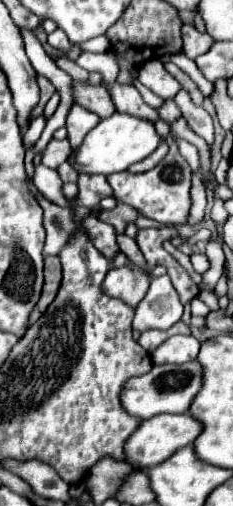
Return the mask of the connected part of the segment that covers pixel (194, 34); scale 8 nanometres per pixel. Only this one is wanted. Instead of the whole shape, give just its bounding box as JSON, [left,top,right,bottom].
[182,25,214,59]

